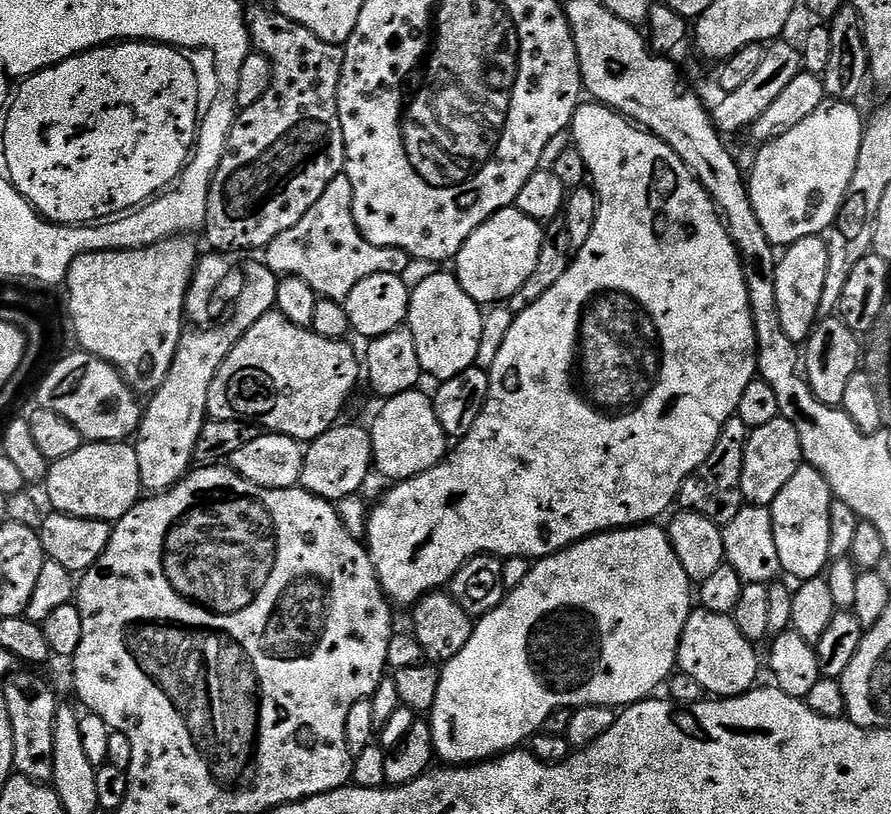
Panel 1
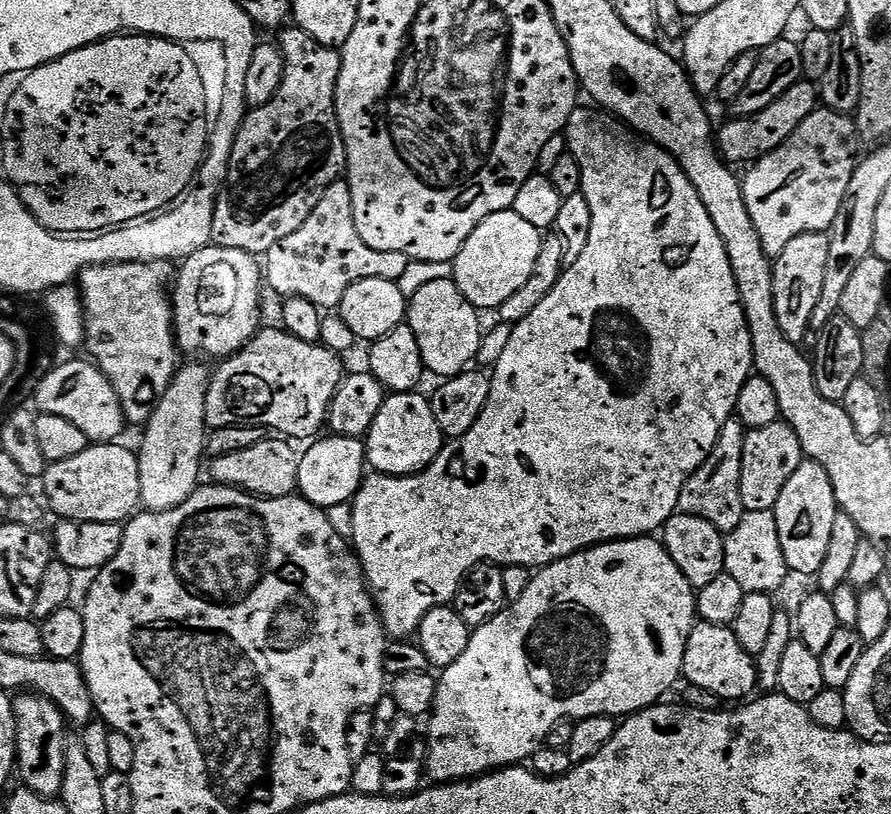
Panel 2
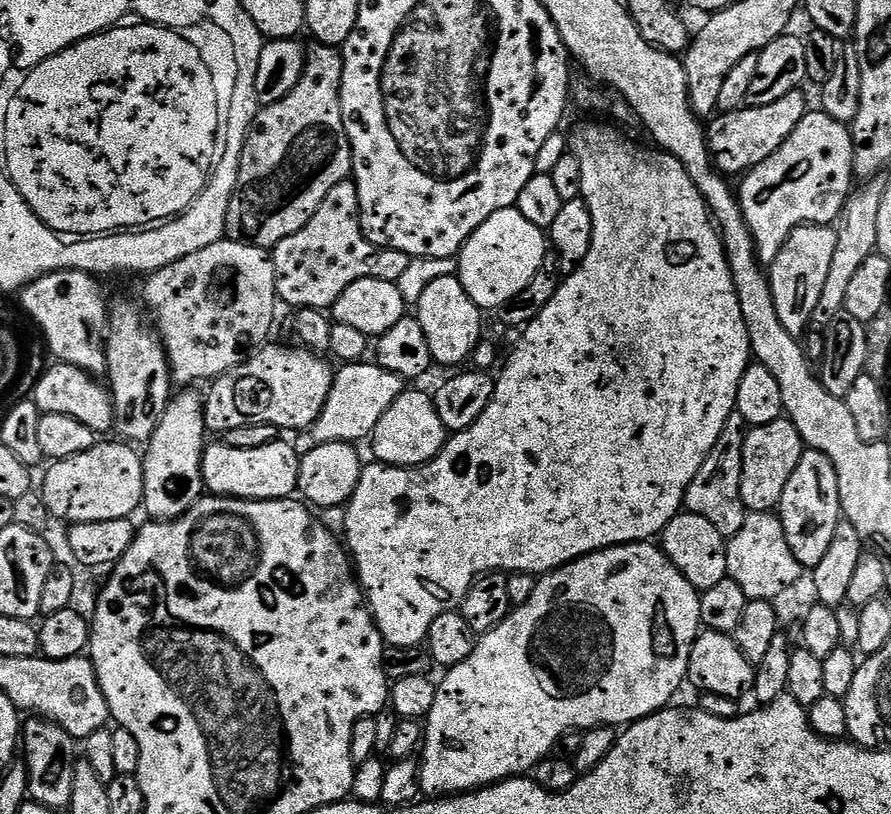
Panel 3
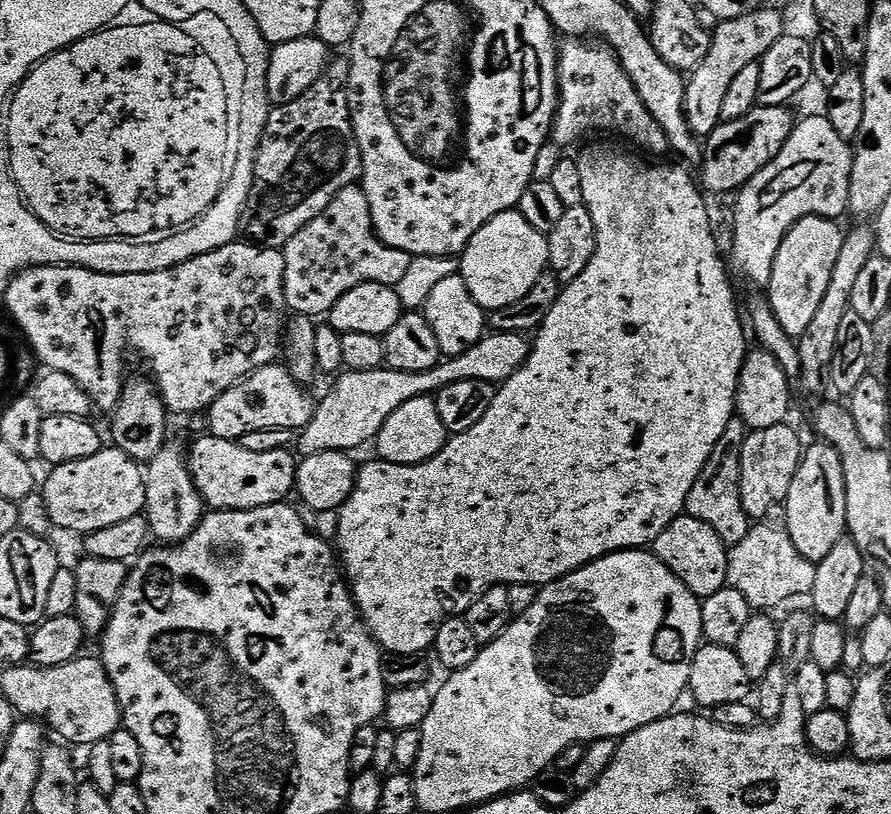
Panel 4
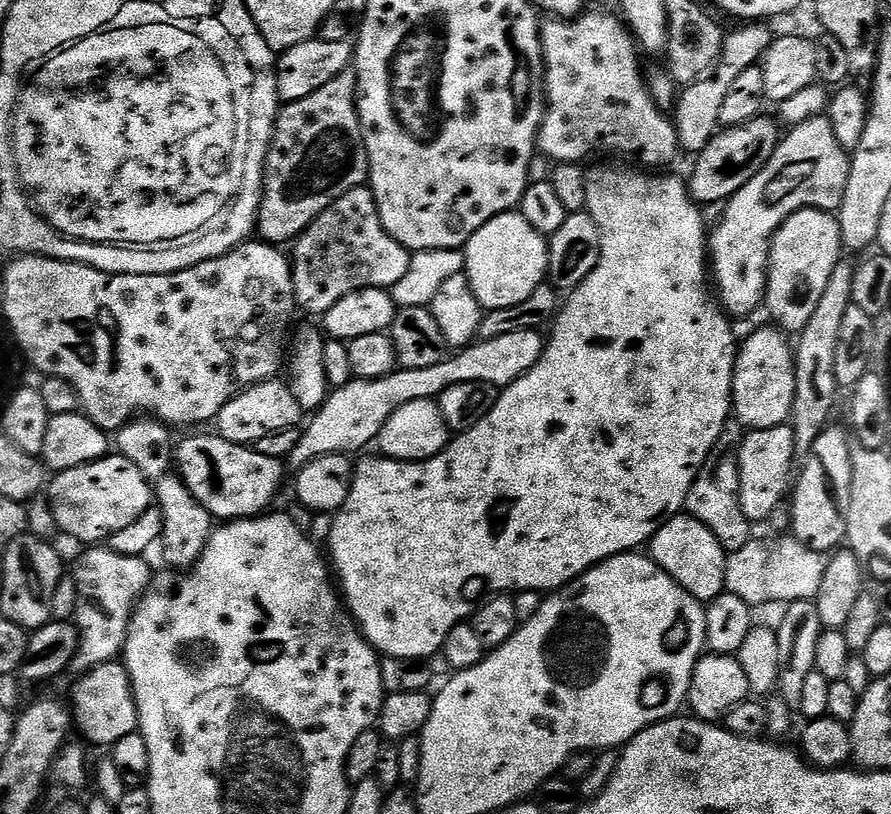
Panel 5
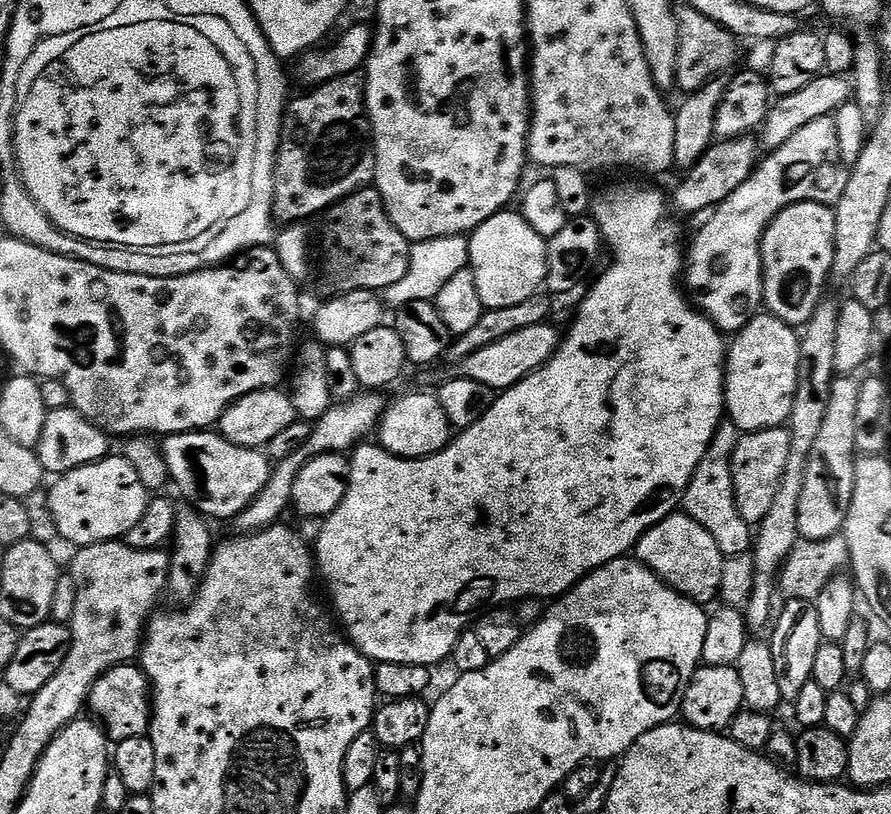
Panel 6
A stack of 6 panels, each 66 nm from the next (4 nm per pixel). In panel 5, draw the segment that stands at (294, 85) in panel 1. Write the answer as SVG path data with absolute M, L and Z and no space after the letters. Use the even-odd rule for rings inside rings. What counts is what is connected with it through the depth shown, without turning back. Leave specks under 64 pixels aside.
M347 70L331 78L330 82L308 97L285 103L276 113L272 142L268 146L268 155L264 157L264 189L260 191L260 208L256 212L255 231L258 236L260 232L261 241L277 246L295 241L300 233L307 230L310 222L326 210L326 206L342 198L342 194L369 183L368 155L356 113L357 95L356 73Z

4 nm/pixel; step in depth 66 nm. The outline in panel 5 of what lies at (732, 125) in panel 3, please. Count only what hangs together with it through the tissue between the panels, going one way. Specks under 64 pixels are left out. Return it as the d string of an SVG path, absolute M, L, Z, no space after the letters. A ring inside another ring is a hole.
M768 114L755 116L750 122L739 124L733 128L721 127L714 138L695 157L696 165L692 168L692 177L687 177L688 193L697 205L723 205L732 196L766 166L766 162L780 145L782 128L775 119Z

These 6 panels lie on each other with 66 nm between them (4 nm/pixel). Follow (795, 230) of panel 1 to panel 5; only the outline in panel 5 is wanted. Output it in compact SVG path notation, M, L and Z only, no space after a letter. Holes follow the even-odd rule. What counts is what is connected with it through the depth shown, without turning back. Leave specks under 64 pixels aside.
M827 115L815 116L806 122L789 127L783 133L780 145L774 150L774 154L766 162L766 166L762 166L762 170L758 170L758 174L754 174L754 178L750 178L750 182L746 182L746 186L742 186L742 190L738 190L732 199L723 205L724 217L720 220L720 225L710 232L710 272L714 277L714 288L718 293L718 303L729 317L748 316L756 307L763 305L766 300L768 290L768 252L772 248L772 235L779 230L786 222L786 218L790 218L795 212L801 212L803 208L820 208L824 212L835 213L842 202L842 194L846 194L846 182L850 174L850 156L843 146L838 142L838 138L834 138L834 126L830 126Z

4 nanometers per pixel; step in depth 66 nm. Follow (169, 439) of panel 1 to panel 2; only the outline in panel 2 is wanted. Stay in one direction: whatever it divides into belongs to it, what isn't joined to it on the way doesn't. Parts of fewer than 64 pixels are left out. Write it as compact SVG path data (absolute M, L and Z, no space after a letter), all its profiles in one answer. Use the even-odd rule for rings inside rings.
M181 363L166 394L154 405L152 417L143 425L144 441L138 447L140 503L161 512L181 504L201 483L200 455L206 452L206 394L212 372L204 364Z

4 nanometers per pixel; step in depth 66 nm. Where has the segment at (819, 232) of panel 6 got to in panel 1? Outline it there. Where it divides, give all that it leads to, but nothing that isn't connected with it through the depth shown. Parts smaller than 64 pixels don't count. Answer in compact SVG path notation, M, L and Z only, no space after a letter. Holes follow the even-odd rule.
M823 235L802 238L798 242L787 245L783 249L776 265L776 281L778 282L778 318L782 318L782 330L786 338L790 338L797 346L803 345L812 329L818 323L820 303L822 302L822 286L826 286L828 273L828 241Z

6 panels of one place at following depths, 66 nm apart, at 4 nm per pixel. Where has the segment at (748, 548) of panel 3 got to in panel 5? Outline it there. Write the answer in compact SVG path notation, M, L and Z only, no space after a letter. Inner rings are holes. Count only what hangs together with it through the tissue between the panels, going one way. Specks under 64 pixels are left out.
M785 534L781 540L754 538L746 546L742 546L742 550L727 553L727 557L726 590L730 594L742 598L742 602L746 602L750 606L768 604L771 600L781 600L781 605L784 606L793 604L796 600L815 601L818 586L822 584L822 574L828 565L825 553L810 550L791 534Z

